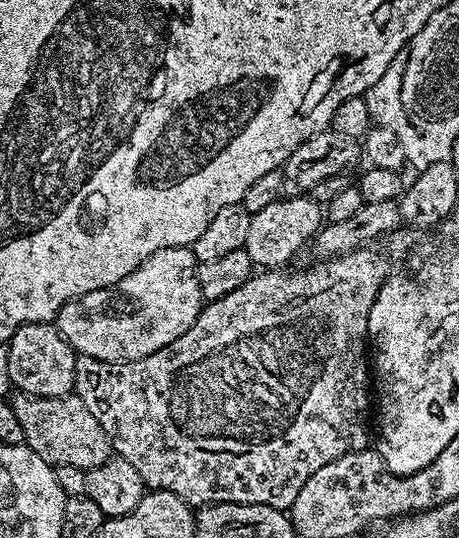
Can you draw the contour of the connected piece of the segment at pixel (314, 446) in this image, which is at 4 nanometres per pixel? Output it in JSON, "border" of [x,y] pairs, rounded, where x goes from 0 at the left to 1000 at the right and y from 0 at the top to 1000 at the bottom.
{"border":[[[893,426],[850,429],[767,470],[734,474],[730,481],[684,485],[678,496],[658,496],[651,504],[564,502],[545,513],[538,526],[523,530],[523,537],[505,537],[505,545],[451,561],[418,612],[410,612],[410,619],[394,623],[373,645],[349,649],[322,664],[288,667],[279,675],[237,675],[209,664],[170,660],[161,688],[159,732],[170,734],[185,758],[218,783],[240,814],[246,844],[270,857],[288,857],[296,879],[305,879],[327,913],[375,916],[423,946],[451,942],[455,935],[538,935],[584,939],[623,950],[645,931],[645,916],[662,909],[662,894],[671,894],[671,887],[680,887],[688,872],[706,872],[715,857],[732,857],[758,842],[795,838],[808,829],[810,779],[797,773],[797,762],[804,757],[808,762],[810,757],[810,690],[802,680],[802,589],[828,537],[847,522],[869,491],[902,465],[906,442],[902,444],[900,435],[904,437],[904,431]]]}

